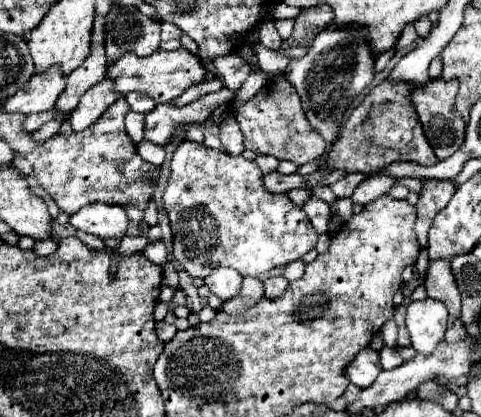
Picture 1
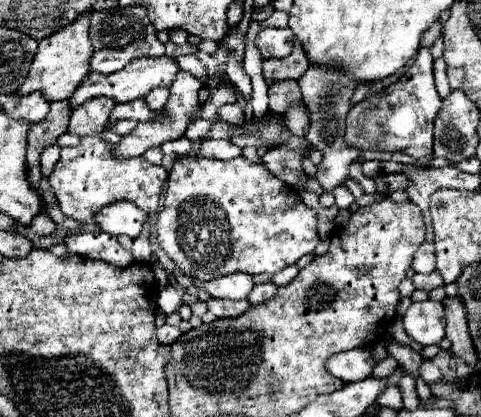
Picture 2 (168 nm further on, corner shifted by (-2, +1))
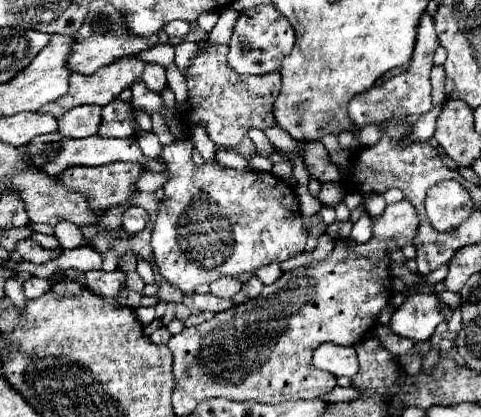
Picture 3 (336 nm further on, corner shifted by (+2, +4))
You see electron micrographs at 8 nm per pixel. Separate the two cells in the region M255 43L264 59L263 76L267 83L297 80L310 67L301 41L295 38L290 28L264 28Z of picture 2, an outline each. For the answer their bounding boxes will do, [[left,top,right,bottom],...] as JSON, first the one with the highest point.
[[255,27,295,60],[263,40,310,83]]

